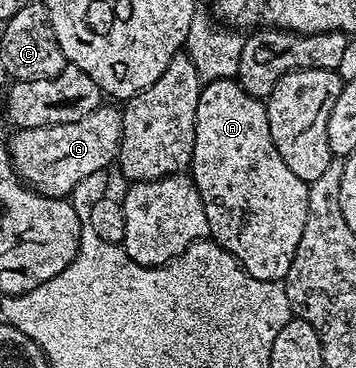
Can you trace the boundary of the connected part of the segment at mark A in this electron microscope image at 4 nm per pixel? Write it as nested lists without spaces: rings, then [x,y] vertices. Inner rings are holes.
[[[238,79],[209,81],[200,87],[189,175],[201,194],[205,218],[209,218],[210,239],[233,254],[253,278],[286,281],[293,254],[297,254],[297,242],[301,242],[301,230],[305,230],[308,181],[297,178],[285,166],[285,158],[273,146],[273,134],[269,134],[266,103],[258,96],[250,96]]]

